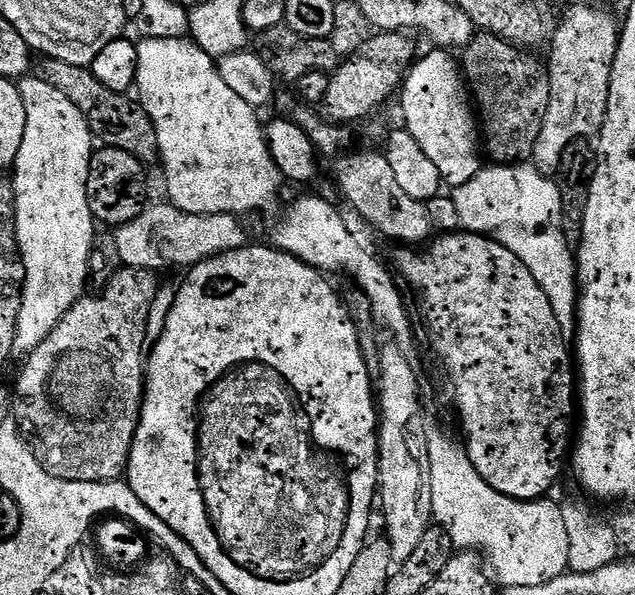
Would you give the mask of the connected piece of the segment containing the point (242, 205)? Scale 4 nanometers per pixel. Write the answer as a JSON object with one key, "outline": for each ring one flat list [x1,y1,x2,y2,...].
{"outline":[[188,37,168,38,167,40,155,40,154,38,141,38,136,43,138,50,138,70,135,83,135,94,141,103,141,107,147,112,151,124,155,124,155,136,159,140,159,166,165,169,165,190,169,193,168,201,172,205,178,206,183,212,188,214,236,214,246,216,252,210,261,210,277,193,281,190,283,184,282,174,265,139,265,126,263,122,257,119,258,111,247,100,242,100,238,94,231,89,219,76,217,71,217,62,203,48]]}

